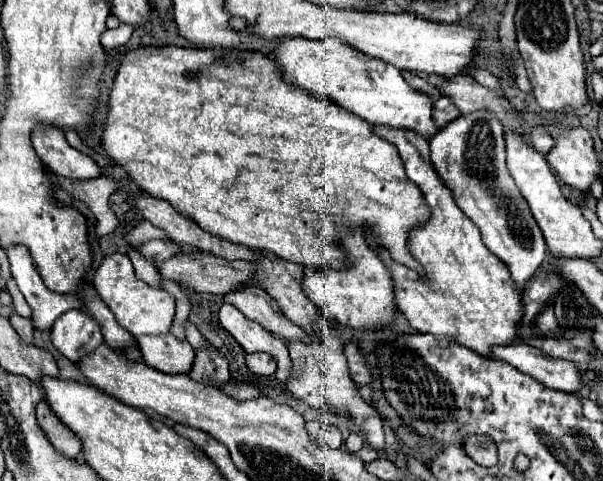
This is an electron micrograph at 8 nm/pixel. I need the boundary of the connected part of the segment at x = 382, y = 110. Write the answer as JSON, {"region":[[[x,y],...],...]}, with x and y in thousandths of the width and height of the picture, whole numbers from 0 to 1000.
{"region":[[[471,79],[461,91],[461,104],[454,104],[451,112],[478,170],[501,179],[521,200],[551,204],[557,216],[594,237],[614,258],[633,258],[657,270],[683,270],[703,291],[713,291],[730,270],[730,262],[723,262],[716,245],[720,216],[703,191],[687,187],[680,175],[673,175],[657,137],[630,129],[624,121],[610,121],[610,112],[597,112],[597,104],[577,96],[574,87],[564,87],[557,79]]]}

